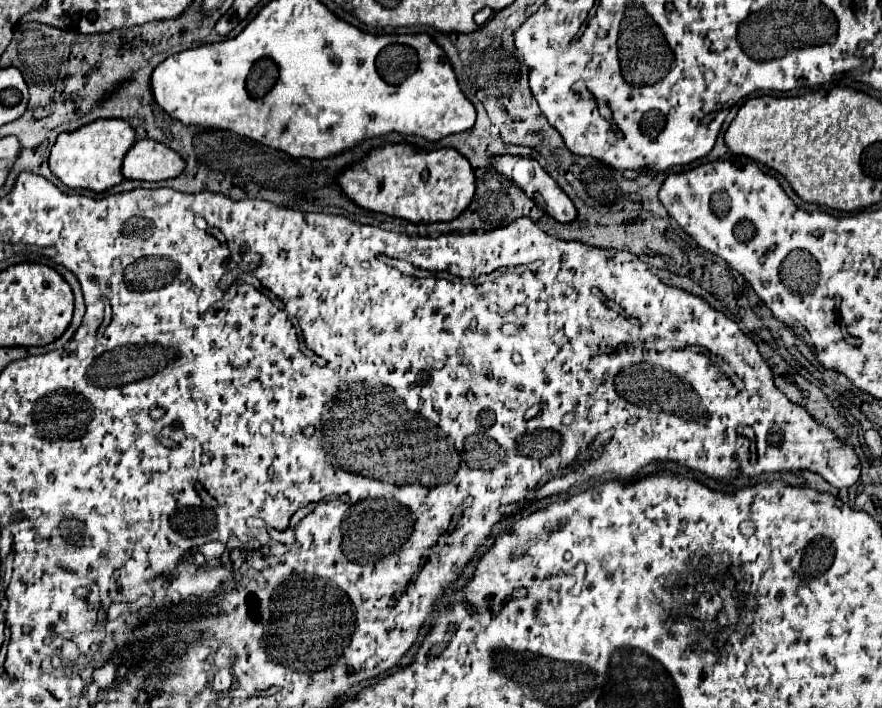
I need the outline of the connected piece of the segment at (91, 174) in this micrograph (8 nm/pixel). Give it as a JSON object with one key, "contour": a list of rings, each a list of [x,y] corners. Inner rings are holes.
{"contour":[[[115,118],[115,120],[95,120],[73,132],[59,134],[51,150],[51,172],[69,188],[87,188],[93,192],[105,192],[125,178],[121,174],[121,164],[129,148],[135,144],[135,130]]]}

